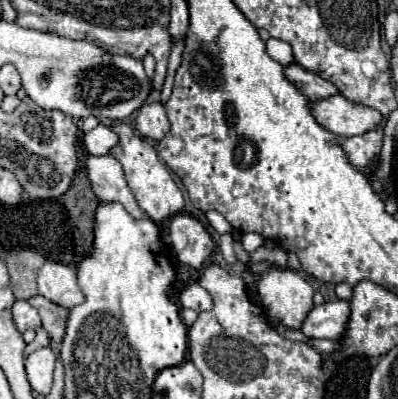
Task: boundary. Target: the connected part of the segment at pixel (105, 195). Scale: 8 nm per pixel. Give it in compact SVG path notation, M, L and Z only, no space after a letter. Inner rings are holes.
M88 156L86 158L86 174L92 184L94 194L106 202L120 202L134 218L146 218L140 210L134 194L130 192L122 164L112 156Z

